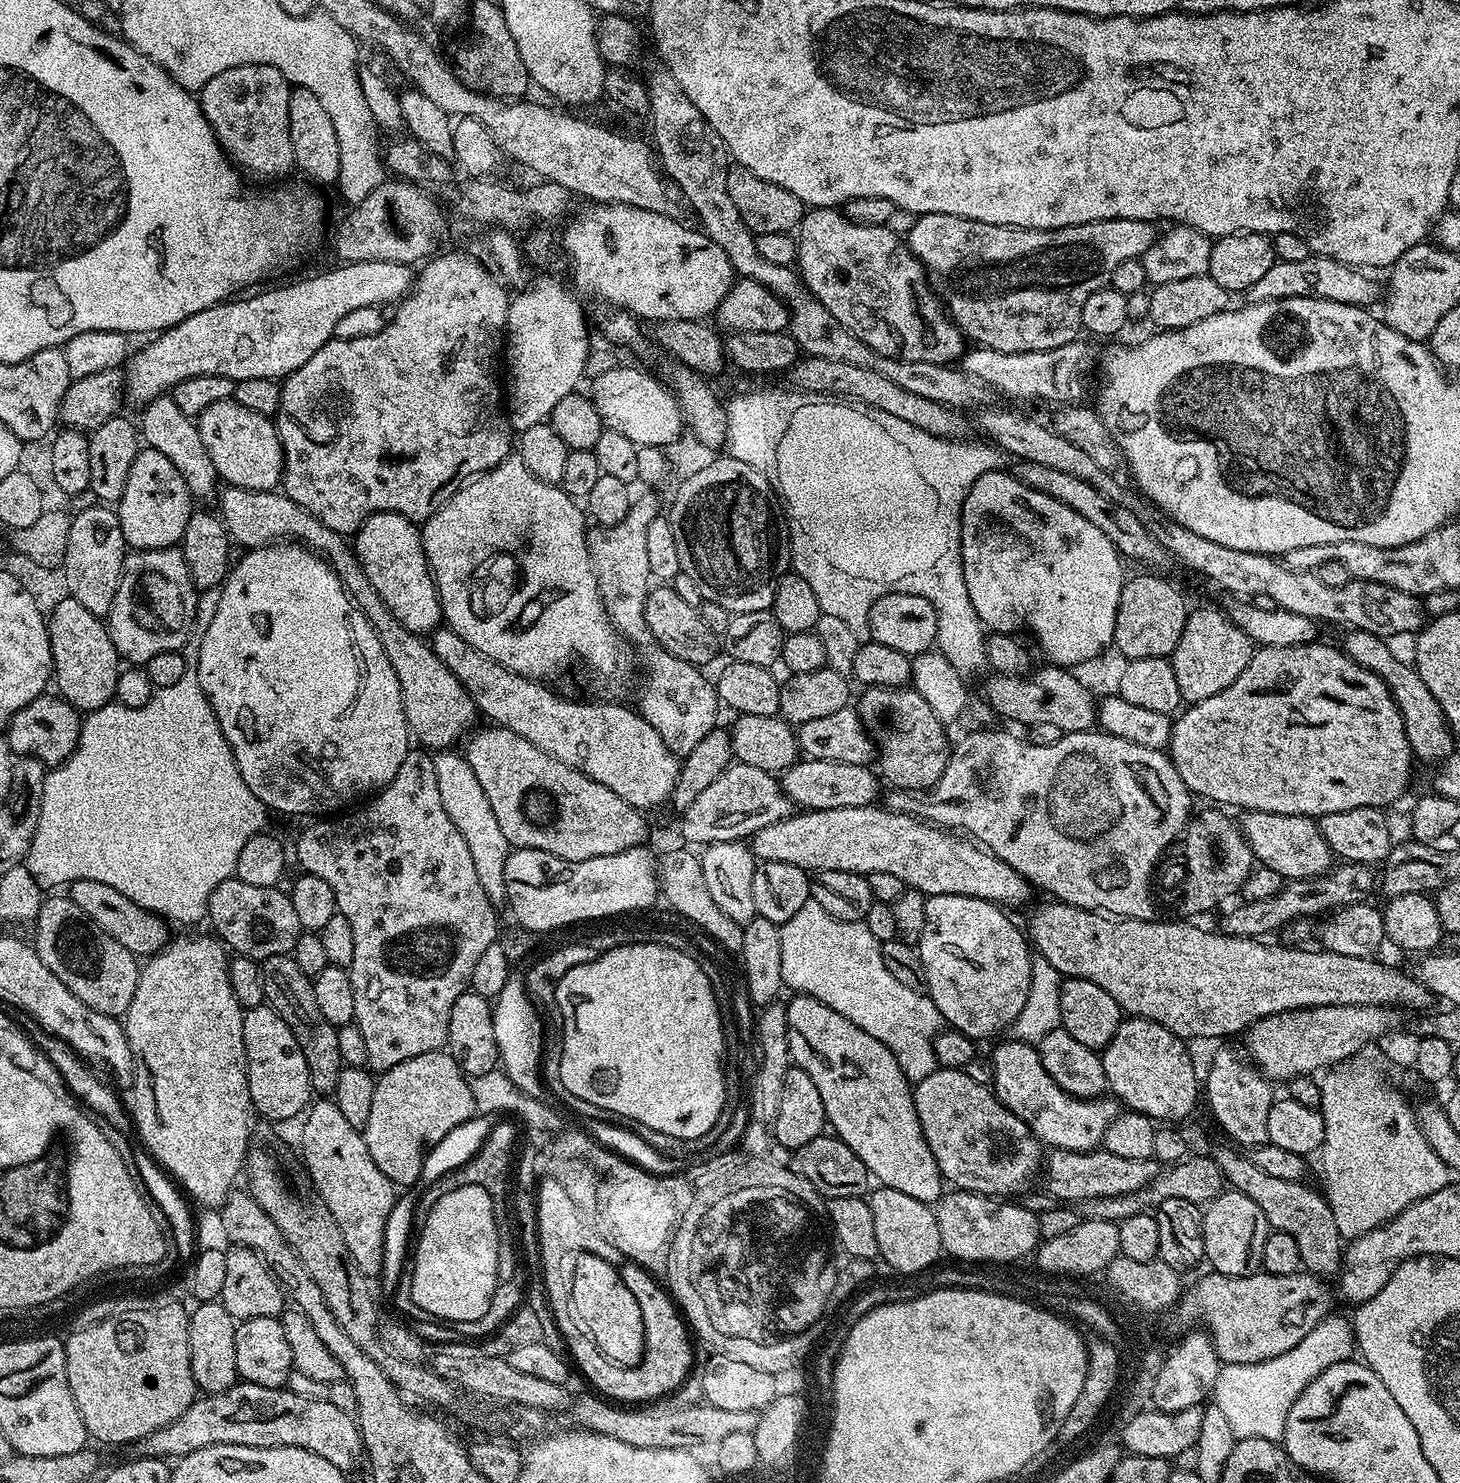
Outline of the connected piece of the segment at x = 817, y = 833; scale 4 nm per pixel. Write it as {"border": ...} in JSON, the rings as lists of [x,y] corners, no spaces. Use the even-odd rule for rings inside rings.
{"border":[[[884,806],[817,812],[800,810],[758,830],[750,838],[750,847],[757,861],[790,862],[790,866],[798,866],[809,874],[826,870],[867,874],[883,870],[885,874],[902,878],[905,888],[916,888],[925,897],[962,894],[1013,910],[1034,895],[1028,880],[987,848],[963,835],[929,824],[919,816],[889,812]]]}

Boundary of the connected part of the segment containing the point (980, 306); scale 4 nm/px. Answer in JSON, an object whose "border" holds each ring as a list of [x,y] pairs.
{"border":[[[937,212],[923,213],[913,220],[916,221],[906,235],[906,243],[924,265],[931,287],[946,305],[947,315],[969,341],[1003,352],[1049,352],[1073,343],[1082,332],[1082,305],[1086,298],[1094,290],[1111,285],[1114,270],[1121,262],[1141,259],[1158,235],[1153,221],[1130,218],[1041,229],[1011,228]]]}

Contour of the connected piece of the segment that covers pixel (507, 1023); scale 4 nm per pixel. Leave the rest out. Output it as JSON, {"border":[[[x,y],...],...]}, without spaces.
{"border":[[[509,975],[506,986],[494,998],[492,1009],[494,1038],[498,1042],[502,1071],[522,1090],[531,1096],[543,1097],[546,1092],[542,1083],[541,1056],[544,1052],[544,1030],[541,1016],[528,996],[528,986],[523,975]]]}

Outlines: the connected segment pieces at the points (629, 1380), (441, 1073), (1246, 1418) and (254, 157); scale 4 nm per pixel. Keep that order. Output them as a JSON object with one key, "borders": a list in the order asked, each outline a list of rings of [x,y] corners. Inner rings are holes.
{"borders":[[[[667,1291],[656,1292],[656,1300],[644,1300],[642,1322],[646,1343],[644,1356],[634,1368],[620,1367],[616,1372],[592,1372],[592,1352],[575,1352],[572,1356],[580,1356],[584,1360],[581,1368],[588,1368],[583,1376],[587,1383],[592,1383],[601,1397],[624,1406],[641,1406],[649,1402],[671,1396],[676,1389],[688,1379],[694,1368],[692,1348],[694,1340],[677,1303]]],[[[447,1050],[406,1058],[406,1062],[398,1062],[398,1066],[379,1073],[370,1118],[362,1131],[366,1150],[370,1150],[370,1158],[374,1158],[374,1166],[378,1166],[392,1184],[417,1183],[426,1149],[446,1138],[454,1126],[462,1126],[462,1122],[477,1115],[468,1081],[469,1077],[464,1075]]],[[[1287,1352],[1278,1358],[1270,1358],[1257,1364],[1224,1364],[1218,1374],[1214,1402],[1222,1415],[1230,1421],[1237,1440],[1266,1438],[1277,1442],[1284,1439],[1286,1418],[1290,1406],[1302,1394],[1305,1381],[1292,1377],[1293,1353]]],[[[243,64],[214,74],[198,89],[200,108],[228,159],[237,169],[272,180],[293,171],[296,159],[290,146],[290,94],[288,79],[274,66]]]]}

